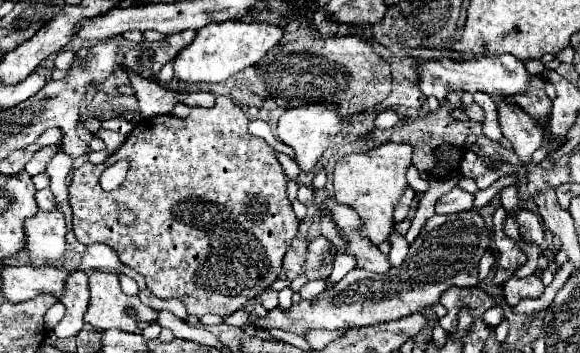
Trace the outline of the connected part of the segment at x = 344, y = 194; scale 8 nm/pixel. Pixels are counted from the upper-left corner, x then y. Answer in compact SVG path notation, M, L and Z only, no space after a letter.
M383 143L381 147L365 151L361 155L345 155L335 164L333 171L335 199L357 211L357 215L365 223L363 235L377 245L387 241L395 227L393 211L399 205L403 191L409 187L405 173L411 165L411 153L413 147L407 143Z

